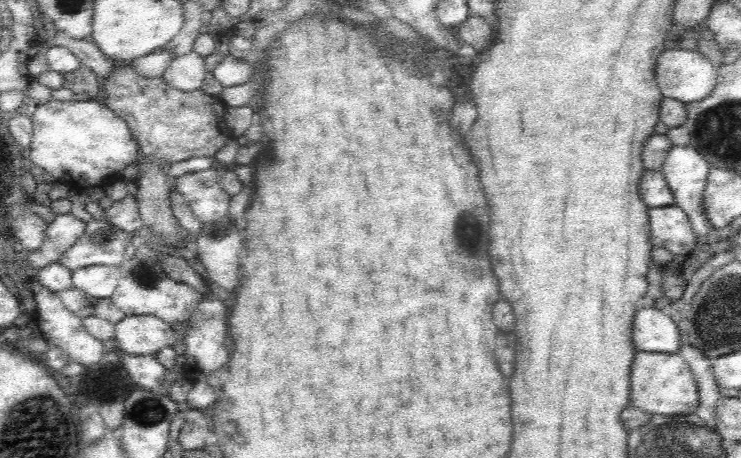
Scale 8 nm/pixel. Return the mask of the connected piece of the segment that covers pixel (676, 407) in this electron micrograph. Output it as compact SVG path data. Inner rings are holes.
M637 351L631 366L630 382L630 406L650 416L688 416L698 409L697 382L680 352Z

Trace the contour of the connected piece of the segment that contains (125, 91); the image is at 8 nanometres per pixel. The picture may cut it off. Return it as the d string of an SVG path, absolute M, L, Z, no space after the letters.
M116 66L106 80L106 98L108 108L116 116L127 122L132 136L137 140L144 159L162 165L169 169L174 162L188 160L188 158L214 158L220 147L223 147L232 136L226 124L225 104L216 92L198 89L192 92L170 88L164 77L142 77L130 66Z

